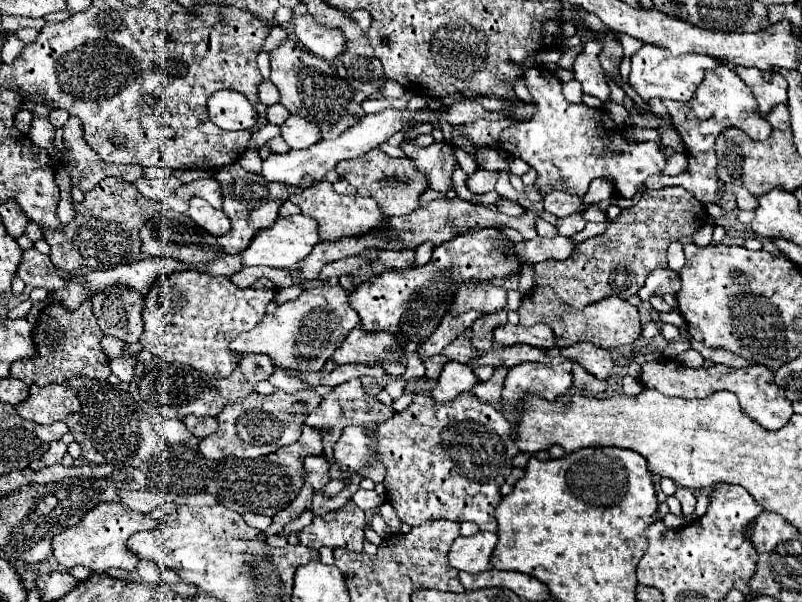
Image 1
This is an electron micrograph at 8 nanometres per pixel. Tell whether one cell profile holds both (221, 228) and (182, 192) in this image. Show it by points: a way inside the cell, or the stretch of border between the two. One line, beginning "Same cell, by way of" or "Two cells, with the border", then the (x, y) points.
Two cells, with the border (189, 201), (191, 197), (194, 196), (202, 197), (203, 199), (205, 199), (205, 201), (208, 201), (213, 207), (215, 207), (215, 209), (222, 209)

